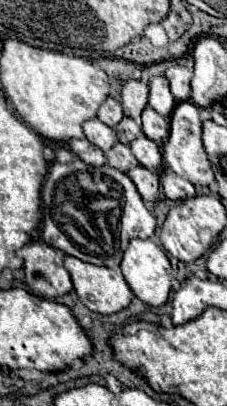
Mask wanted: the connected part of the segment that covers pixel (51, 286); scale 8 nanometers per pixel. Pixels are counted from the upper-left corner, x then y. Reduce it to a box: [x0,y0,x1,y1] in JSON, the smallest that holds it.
[20,242,72,298]

